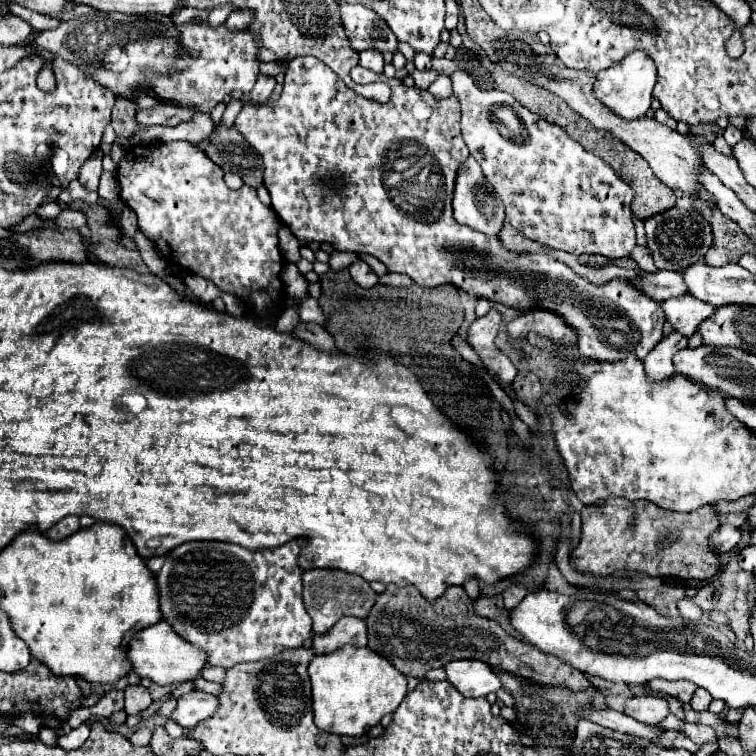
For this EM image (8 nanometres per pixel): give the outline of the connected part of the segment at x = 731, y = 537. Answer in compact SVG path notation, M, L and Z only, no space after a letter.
M722 525L710 535L710 547L718 555L724 555L724 553L732 551L738 545L738 541L740 541L740 529L736 529L732 525Z

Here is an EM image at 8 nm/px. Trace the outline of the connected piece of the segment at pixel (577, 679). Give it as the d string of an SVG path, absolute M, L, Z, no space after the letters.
M390 585L376 597L374 607L366 615L368 647L382 653L400 673L416 679L424 679L430 669L438 669L454 659L480 659L488 665L500 665L514 675L534 679L546 687L562 687L570 691L594 689L584 673L572 665L524 645L508 635L496 621L476 615L472 599L460 585L448 587L442 597L430 603L430 607L432 609L426 609L426 599L414 585L406 585L402 589L394 589L394 585Z

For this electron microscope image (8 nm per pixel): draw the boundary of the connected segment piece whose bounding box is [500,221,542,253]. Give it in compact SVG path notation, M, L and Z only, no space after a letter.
M508 221L504 223L504 229L500 231L500 241L508 251L520 251L520 253L542 253L542 245L530 241L528 237L524 237L522 233L518 233L512 225L508 225Z

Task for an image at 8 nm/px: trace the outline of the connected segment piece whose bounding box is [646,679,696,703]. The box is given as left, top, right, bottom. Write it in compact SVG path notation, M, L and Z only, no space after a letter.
M656 679L656 681L650 681L646 685L650 691L654 693L666 693L666 695L672 695L676 697L678 701L686 703L690 701L696 685L692 685L690 681L664 681L664 679Z

